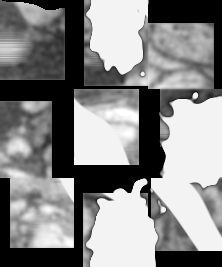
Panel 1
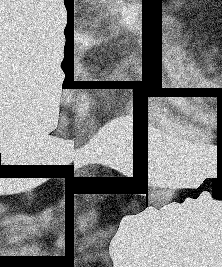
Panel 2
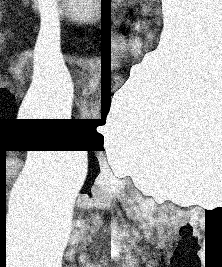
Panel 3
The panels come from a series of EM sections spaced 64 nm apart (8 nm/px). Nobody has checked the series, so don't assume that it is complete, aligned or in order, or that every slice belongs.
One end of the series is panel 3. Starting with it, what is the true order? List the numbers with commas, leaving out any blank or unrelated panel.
3, 2, 1

